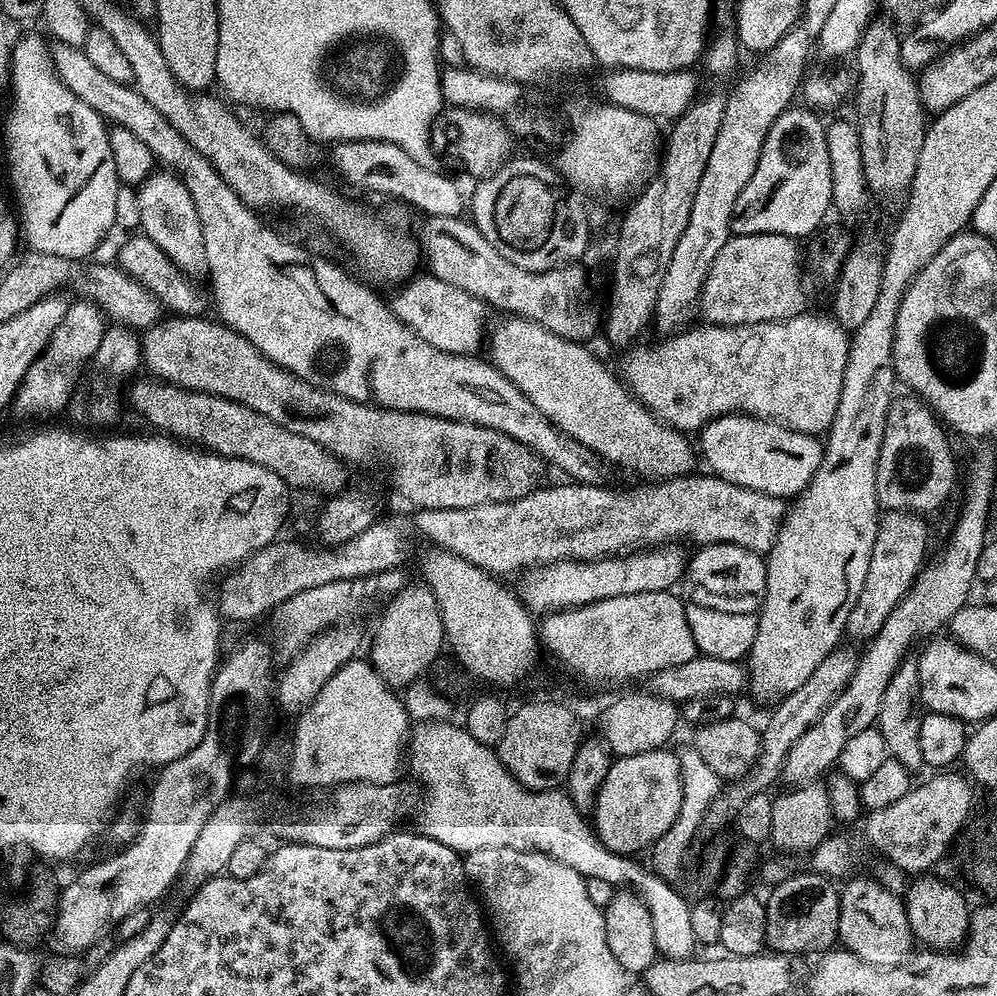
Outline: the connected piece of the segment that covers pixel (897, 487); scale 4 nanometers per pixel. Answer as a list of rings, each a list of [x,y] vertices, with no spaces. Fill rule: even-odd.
[[[893,399],[886,414],[886,430],[882,434],[882,450],[876,471],[876,501],[881,509],[890,512],[929,514],[947,502],[956,484],[952,444],[948,441],[945,425],[925,401],[900,399]]]

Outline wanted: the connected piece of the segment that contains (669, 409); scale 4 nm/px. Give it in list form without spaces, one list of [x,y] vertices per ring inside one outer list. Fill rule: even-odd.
[[[801,314],[783,322],[775,320],[769,324],[703,326],[689,332],[680,330],[653,348],[633,347],[624,360],[623,383],[663,424],[685,434],[695,433],[718,416],[743,414],[774,420],[795,432],[819,437],[832,427],[838,410],[850,336],[831,315],[808,315]]]

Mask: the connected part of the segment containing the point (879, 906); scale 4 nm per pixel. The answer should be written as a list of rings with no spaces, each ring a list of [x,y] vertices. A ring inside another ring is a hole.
[[[875,878],[869,880],[849,879],[845,888],[839,889],[840,917],[838,940],[847,951],[862,962],[870,962],[879,968],[897,968],[913,955],[914,937],[910,930],[908,915],[901,897],[890,894]]]

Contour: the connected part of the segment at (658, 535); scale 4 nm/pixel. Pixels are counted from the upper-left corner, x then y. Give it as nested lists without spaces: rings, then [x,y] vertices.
[[[680,476],[677,480],[640,482],[637,488],[615,492],[612,486],[599,488],[593,484],[563,482],[553,488],[542,486],[518,500],[501,504],[479,504],[473,508],[425,508],[417,511],[416,528],[437,549],[469,560],[476,568],[497,578],[508,578],[560,560],[599,560],[605,556],[640,550],[645,546],[664,546],[669,542],[689,540],[692,546],[733,544],[751,552],[767,554],[774,546],[784,520],[786,504],[779,496],[762,494],[726,482],[720,476]]]

